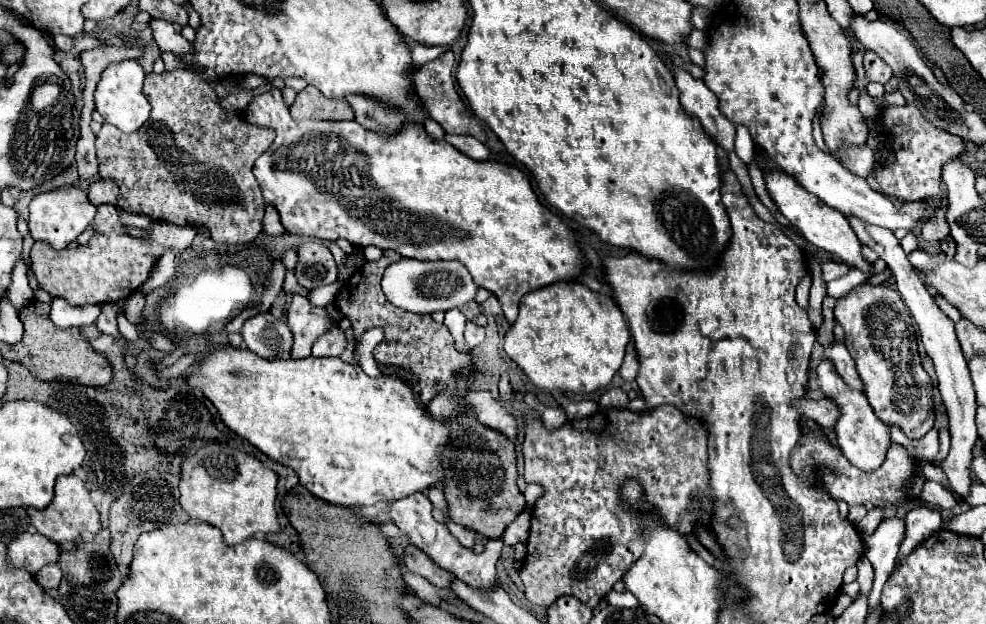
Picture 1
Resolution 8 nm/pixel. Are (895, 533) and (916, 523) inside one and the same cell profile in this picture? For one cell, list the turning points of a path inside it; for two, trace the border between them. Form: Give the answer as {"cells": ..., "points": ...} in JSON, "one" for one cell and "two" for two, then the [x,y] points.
{"cells":"two","points":[[899,560],[898,555],[901,549],[901,544],[905,541],[906,530],[905,519],[903,515]]}

